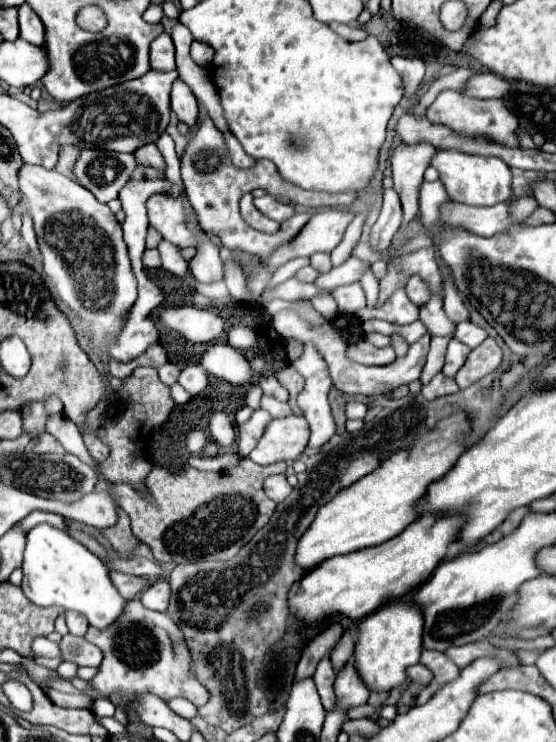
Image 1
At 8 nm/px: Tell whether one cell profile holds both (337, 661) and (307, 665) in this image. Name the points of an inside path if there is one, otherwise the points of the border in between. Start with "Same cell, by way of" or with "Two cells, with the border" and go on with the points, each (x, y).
Two cells, with the border (329, 657), (330, 653), (333, 652), (334, 647), (337, 647), (338, 641), (340, 641), (342, 635), (346, 632)

